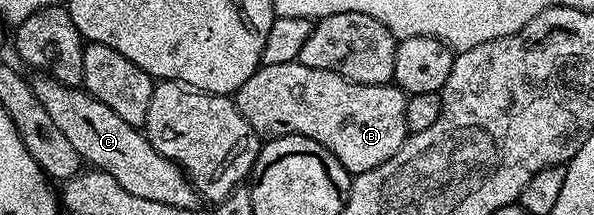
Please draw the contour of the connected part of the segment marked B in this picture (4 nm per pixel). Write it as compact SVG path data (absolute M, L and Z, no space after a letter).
M285 62L281 66L263 64L233 94L237 110L253 126L253 130L263 138L277 136L304 136L313 138L313 142L321 142L325 150L329 150L352 174L368 172L381 162L389 162L397 150L406 142L409 135L405 122L405 106L408 95L394 83L390 84L354 84L344 76L329 70L317 70L313 66L305 66L298 62Z

